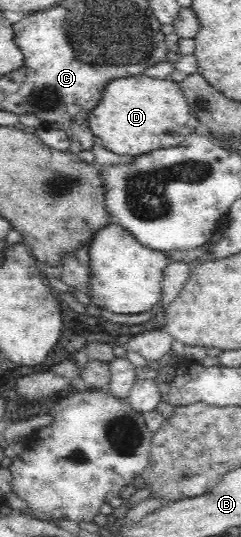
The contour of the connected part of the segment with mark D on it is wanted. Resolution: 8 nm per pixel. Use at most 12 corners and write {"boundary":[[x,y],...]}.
{"boundary":[[110,81],[92,134],[132,158],[202,129],[178,82]]}

